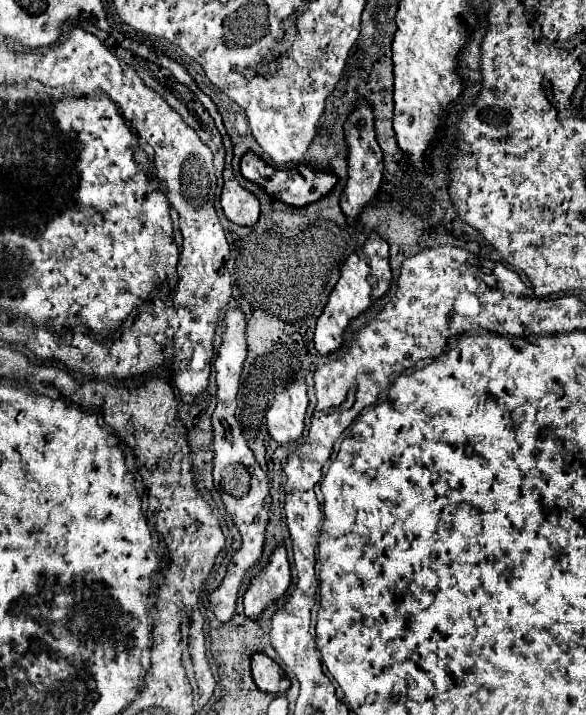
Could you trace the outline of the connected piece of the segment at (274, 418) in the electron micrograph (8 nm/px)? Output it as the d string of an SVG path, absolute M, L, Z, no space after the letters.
M303 380L289 384L267 412L267 428L275 442L295 442L305 428L305 412L309 406L307 386Z

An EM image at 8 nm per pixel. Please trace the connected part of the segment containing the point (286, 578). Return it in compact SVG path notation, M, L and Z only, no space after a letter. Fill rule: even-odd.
M283 544L273 552L269 566L253 578L251 586L245 592L245 616L251 620L257 620L265 608L269 608L273 602L283 598L291 584L291 572L289 562Z

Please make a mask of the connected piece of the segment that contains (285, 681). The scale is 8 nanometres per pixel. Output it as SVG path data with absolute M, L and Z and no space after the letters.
M253 654L251 670L253 670L253 680L261 692L283 694L291 686L289 676L283 672L283 668L265 654Z

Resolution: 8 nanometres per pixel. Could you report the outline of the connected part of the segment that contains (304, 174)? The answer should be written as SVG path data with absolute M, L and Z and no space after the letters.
M247 152L241 160L241 174L243 178L259 184L271 198L277 198L289 206L307 206L309 202L317 202L317 198L325 198L329 190L335 188L337 178L329 172L315 172L309 166L297 166L293 170L273 170L269 164L265 164L261 158L257 158L253 152Z

